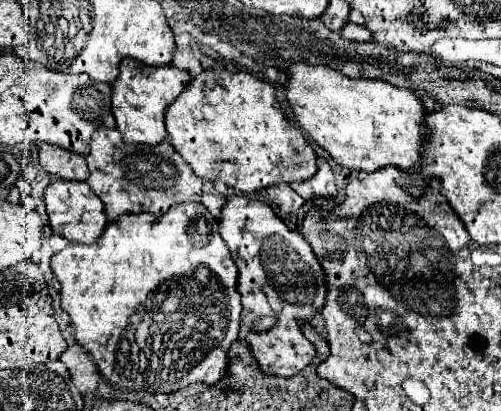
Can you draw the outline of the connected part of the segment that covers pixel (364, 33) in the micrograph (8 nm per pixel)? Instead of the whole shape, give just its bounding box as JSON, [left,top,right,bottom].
[341,22,371,42]

